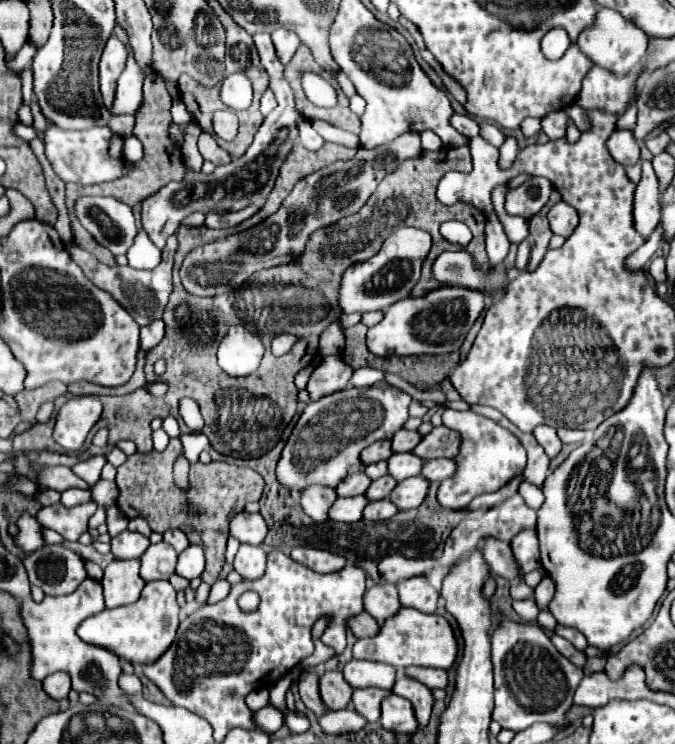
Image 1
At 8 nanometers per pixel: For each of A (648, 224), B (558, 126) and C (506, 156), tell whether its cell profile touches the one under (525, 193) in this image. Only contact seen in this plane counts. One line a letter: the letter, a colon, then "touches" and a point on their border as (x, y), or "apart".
A: apart
B: apart
C: apart

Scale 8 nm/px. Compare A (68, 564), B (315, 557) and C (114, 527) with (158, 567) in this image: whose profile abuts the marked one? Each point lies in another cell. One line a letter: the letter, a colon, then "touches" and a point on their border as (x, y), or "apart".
A: apart
B: apart
C: apart

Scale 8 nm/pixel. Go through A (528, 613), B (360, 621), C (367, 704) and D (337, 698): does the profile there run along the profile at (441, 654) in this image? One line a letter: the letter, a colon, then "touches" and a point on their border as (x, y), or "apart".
A: apart
B: touches (372, 636)
C: apart
D: apart

